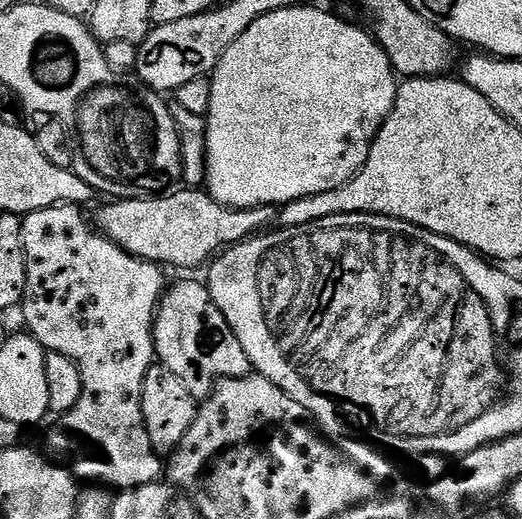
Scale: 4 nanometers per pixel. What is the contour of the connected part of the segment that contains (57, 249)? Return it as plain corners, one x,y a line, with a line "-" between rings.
58,205
44,207
41,211
30,211
28,215
24,216
21,224
23,249
27,257
27,289
19,311
20,314
25,314
25,323
29,326
26,327
28,334
38,339
45,346
46,352
54,351
63,353
63,357
71,357
71,361
75,361
75,365
81,368
83,377
83,393
75,405
75,409
71,409
56,420
57,424
54,425
53,432
49,435
49,447
55,454
62,455
66,459
64,462
68,464
78,480
92,481
94,484
104,485
109,489
132,489
148,483
156,483
163,475
163,459
162,456
155,453
155,449
151,445
151,437
147,437
147,425
143,421
143,383
150,367
155,363
153,321
161,302
161,296
167,290
166,272
156,263
149,263
146,259
137,259
131,253
127,253
122,247
115,245
108,234
97,235
96,229
81,216
79,208
65,206

